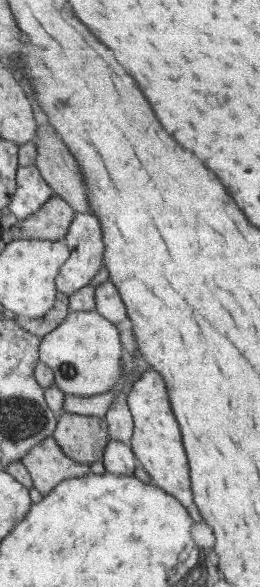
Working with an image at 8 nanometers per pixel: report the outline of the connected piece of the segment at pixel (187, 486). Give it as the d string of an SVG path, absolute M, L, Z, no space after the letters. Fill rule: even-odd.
M151 369L135 380L127 394L135 423L131 445L135 455L143 463L153 482L173 497L177 497L180 503L187 507L195 523L203 521L196 505L192 479L189 477L191 469L189 469L188 453L185 453L185 445L181 437L181 425L175 415L165 377Z

